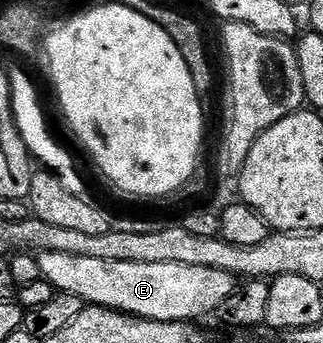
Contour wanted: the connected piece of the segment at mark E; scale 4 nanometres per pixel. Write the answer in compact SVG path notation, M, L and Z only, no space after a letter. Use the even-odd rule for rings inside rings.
M39 252L40 273L57 292L74 293L82 297L85 305L105 307L111 311L122 311L125 315L137 315L150 321L200 321L203 315L219 312L220 306L234 293L238 286L237 276L222 269L206 269L202 265L178 265L163 263L150 265L146 261L102 261L102 257L78 257L78 253Z

